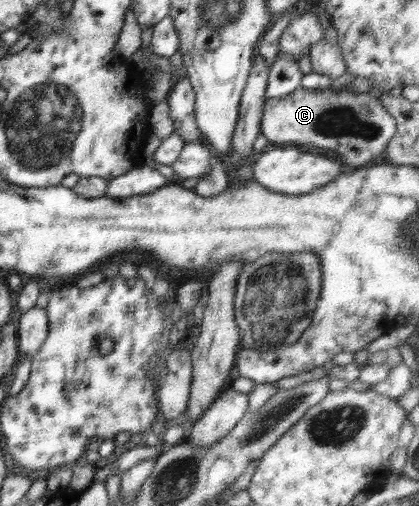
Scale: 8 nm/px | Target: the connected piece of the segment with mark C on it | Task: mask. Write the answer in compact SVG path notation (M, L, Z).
M302 87L296 89L292 93L288 95L279 97L279 98L268 98L266 97L264 101L264 113L262 113L262 122L260 122L260 131L268 141L272 141L272 143L298 143L300 145L316 145L316 147L320 147L320 149L332 149L332 151L336 151L338 155L341 155L340 159L342 159L343 163L347 163L348 168L353 167L356 168L356 165L364 165L364 163L368 163L368 161L372 161L374 157L383 157L384 151L389 144L389 141L394 137L394 134L397 130L396 121L394 117L390 116L390 113L384 109L380 102L378 101L375 92L364 92L363 94L359 94L351 91L351 89L342 89L340 92L334 92L332 89L318 89L318 90L310 90L304 89Z

